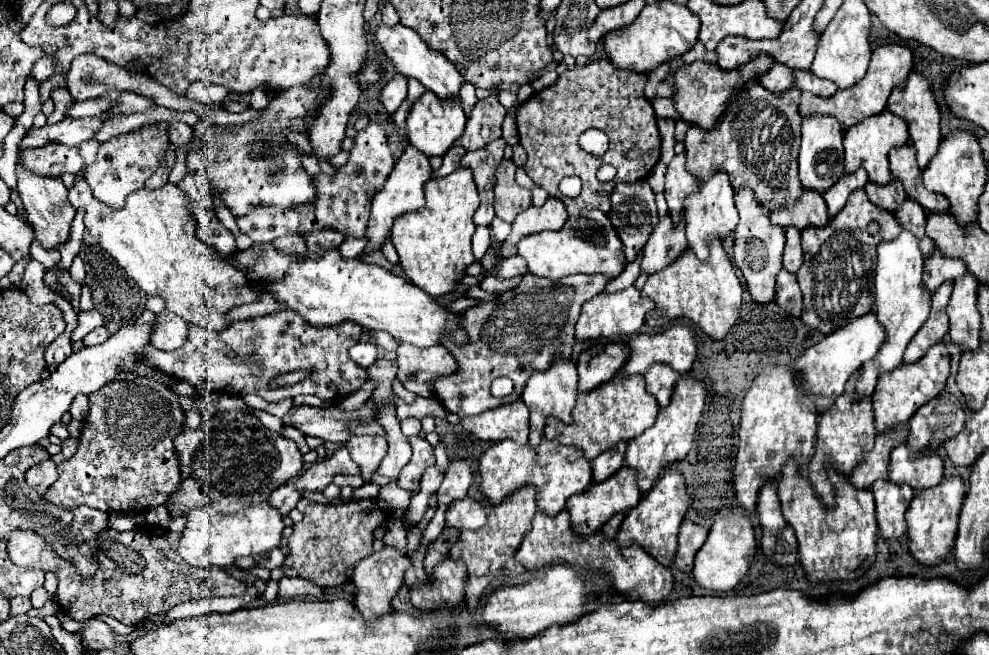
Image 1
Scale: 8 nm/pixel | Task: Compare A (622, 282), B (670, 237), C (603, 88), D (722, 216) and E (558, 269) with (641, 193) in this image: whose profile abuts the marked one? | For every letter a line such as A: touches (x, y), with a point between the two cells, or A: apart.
A: touches (635, 257)
B: touches (650, 232)
C: touches (632, 181)
D: apart
E: touches (617, 236)

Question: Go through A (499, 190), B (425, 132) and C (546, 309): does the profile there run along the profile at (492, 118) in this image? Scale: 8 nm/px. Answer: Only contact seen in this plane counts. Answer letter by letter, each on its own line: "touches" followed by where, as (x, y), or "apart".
A: apart
B: touches (463, 131)
C: apart

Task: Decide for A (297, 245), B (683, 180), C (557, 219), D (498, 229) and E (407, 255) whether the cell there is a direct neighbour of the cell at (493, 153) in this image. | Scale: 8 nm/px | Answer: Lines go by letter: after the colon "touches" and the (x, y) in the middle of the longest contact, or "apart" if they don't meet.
A: apart
B: apart
C: apart
D: apart
E: touches (472, 176)

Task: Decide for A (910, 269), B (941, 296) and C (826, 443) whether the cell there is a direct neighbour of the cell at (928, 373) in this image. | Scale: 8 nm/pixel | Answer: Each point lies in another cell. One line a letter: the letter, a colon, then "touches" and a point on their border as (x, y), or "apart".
A: touches (884, 372)
B: touches (925, 353)
C: touches (873, 414)

